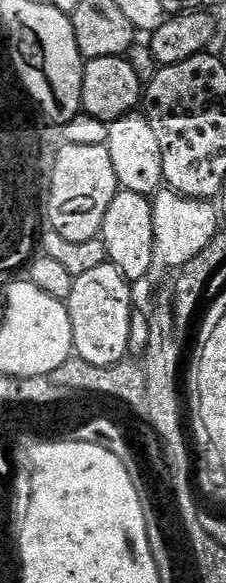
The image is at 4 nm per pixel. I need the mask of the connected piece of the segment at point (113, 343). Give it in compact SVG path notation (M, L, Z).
M108 263L73 279L67 304L76 356L95 367L119 365L130 356L128 340L131 334L131 317L135 310L132 293L133 286L125 278L123 271Z

